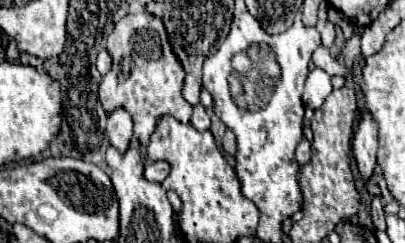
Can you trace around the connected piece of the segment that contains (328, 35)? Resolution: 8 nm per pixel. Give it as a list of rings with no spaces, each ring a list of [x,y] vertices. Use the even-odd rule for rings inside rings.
[[[320,18],[318,24],[316,24],[316,28],[322,34],[322,44],[324,46],[332,46],[334,44],[334,24],[330,24],[328,20]]]

